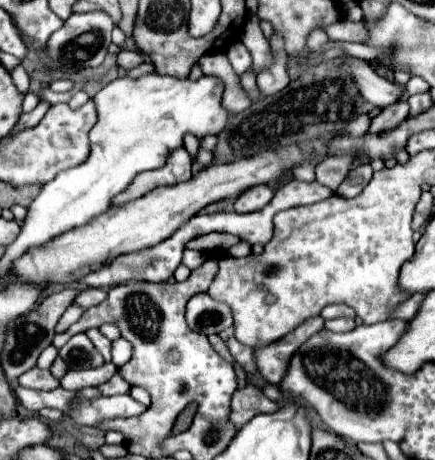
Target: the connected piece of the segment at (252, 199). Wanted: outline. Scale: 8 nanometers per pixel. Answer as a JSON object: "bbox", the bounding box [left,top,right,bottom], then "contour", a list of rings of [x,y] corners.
{"bbox":[234,186,274,214],"contour":[[[254,186],[252,190],[246,190],[236,198],[234,210],[240,214],[262,210],[272,200],[272,196],[274,196],[274,190],[270,186]]]}

